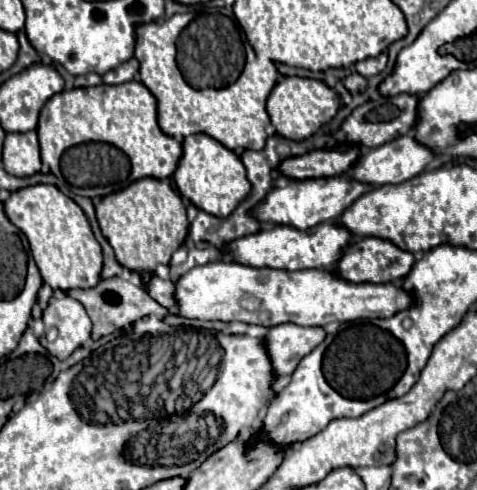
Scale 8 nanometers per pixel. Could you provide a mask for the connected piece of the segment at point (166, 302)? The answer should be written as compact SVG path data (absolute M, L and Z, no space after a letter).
M152 276L152 280L144 288L158 304L162 304L168 310L176 310L176 306L178 306L178 302L174 298L176 286L174 286L172 280L162 280L158 276Z

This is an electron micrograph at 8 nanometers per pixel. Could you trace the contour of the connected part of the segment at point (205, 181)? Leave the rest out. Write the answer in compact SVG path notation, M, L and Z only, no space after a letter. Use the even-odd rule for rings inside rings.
M194 134L184 138L182 148L184 154L174 172L174 182L180 194L186 196L196 208L204 212L218 218L228 218L234 212L234 208L250 196L252 190L242 160L232 150L224 148L220 142L216 142L206 134Z

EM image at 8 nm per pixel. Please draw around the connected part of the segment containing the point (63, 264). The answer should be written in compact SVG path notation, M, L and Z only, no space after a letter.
M38 184L12 192L4 202L4 210L10 222L26 234L34 262L48 286L66 292L74 288L94 288L100 282L102 248L96 242L82 208L56 186Z

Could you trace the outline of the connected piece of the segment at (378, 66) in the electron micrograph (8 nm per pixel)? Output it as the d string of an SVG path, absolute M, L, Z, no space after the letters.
M380 54L376 58L366 58L366 60L362 60L362 62L356 64L356 72L362 74L364 78L376 76L376 74L380 74L386 68L386 60L388 60L386 54Z

